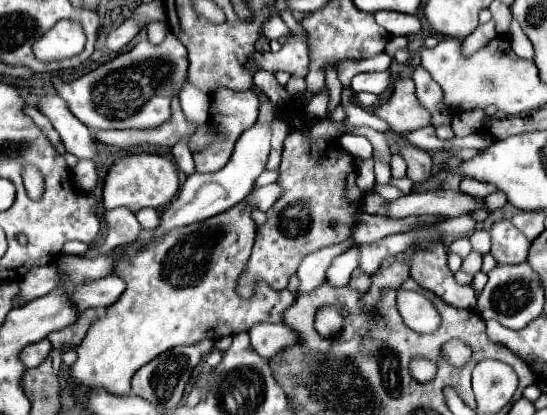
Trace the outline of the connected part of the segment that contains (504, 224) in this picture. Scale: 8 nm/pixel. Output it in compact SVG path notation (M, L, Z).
M499 220L491 228L491 256L497 264L519 264L527 260L531 242L511 220Z

